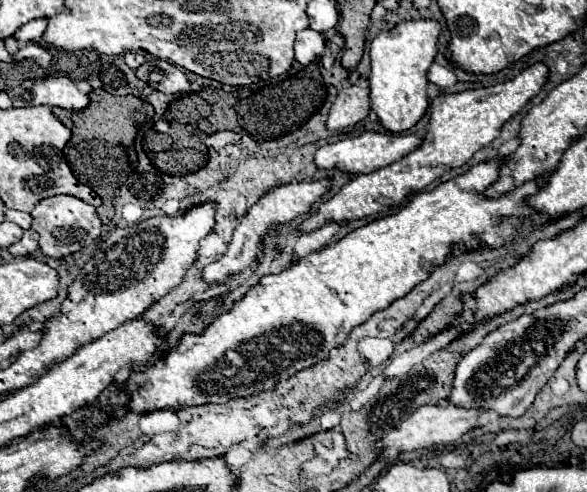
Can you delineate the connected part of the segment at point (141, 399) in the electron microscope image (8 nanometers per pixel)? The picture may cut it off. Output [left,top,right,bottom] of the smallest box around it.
[126,161,538,413]

